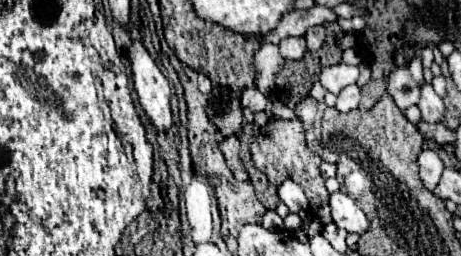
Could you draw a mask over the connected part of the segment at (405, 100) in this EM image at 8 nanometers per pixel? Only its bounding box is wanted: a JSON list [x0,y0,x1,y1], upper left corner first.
[388,67,420,111]

